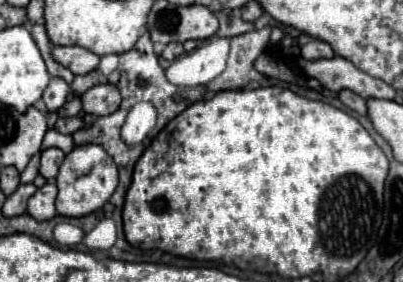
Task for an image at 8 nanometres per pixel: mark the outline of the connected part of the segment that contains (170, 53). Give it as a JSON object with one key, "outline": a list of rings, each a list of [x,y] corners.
{"outline":[[[169,43],[165,49],[163,49],[163,53],[161,53],[161,57],[163,59],[167,59],[167,61],[175,61],[179,55],[183,55],[185,51],[183,51],[183,45],[181,43]]]}

